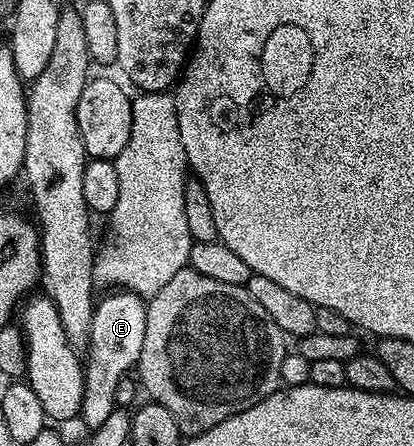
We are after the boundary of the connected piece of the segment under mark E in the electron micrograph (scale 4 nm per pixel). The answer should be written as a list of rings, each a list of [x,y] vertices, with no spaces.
[[[111,290],[106,293],[108,296],[101,295],[94,305],[92,314],[92,329],[89,330],[88,346],[85,351],[85,367],[83,370],[83,401],[79,416],[88,424],[88,429],[94,430],[109,418],[117,410],[115,395],[119,392],[119,383],[123,380],[123,375],[127,371],[134,369],[141,358],[141,345],[145,338],[145,314],[147,305],[144,297],[138,296],[136,292],[126,290]]]

